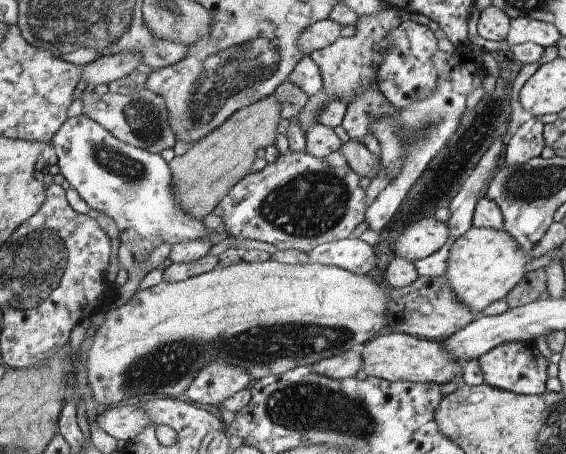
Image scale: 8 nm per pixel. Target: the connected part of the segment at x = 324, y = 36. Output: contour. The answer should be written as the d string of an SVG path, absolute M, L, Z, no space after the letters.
M323 19L312 24L303 34L299 41L300 49L305 54L312 54L316 50L321 50L331 46L342 36L342 24L334 20Z

